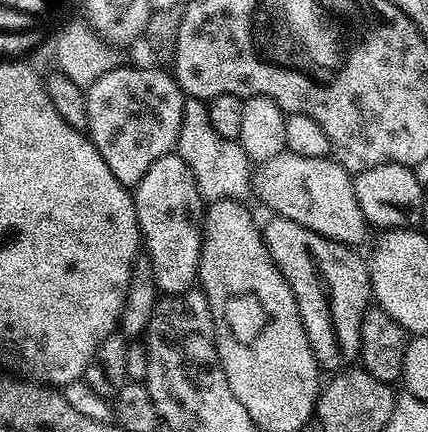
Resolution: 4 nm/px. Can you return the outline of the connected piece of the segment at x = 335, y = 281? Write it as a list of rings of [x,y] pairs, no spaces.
[[[271,216],[270,222],[264,225],[264,240],[280,275],[294,292],[296,307],[300,311],[300,319],[304,323],[304,331],[308,335],[308,343],[312,347],[314,357],[323,370],[345,371],[355,364],[360,357],[360,323],[366,309],[372,305],[370,288],[370,267],[365,256],[358,254],[357,248],[342,245],[339,241],[328,239],[324,235],[316,235],[316,231],[308,231],[308,227],[300,227],[300,223],[292,223],[292,219]]]

